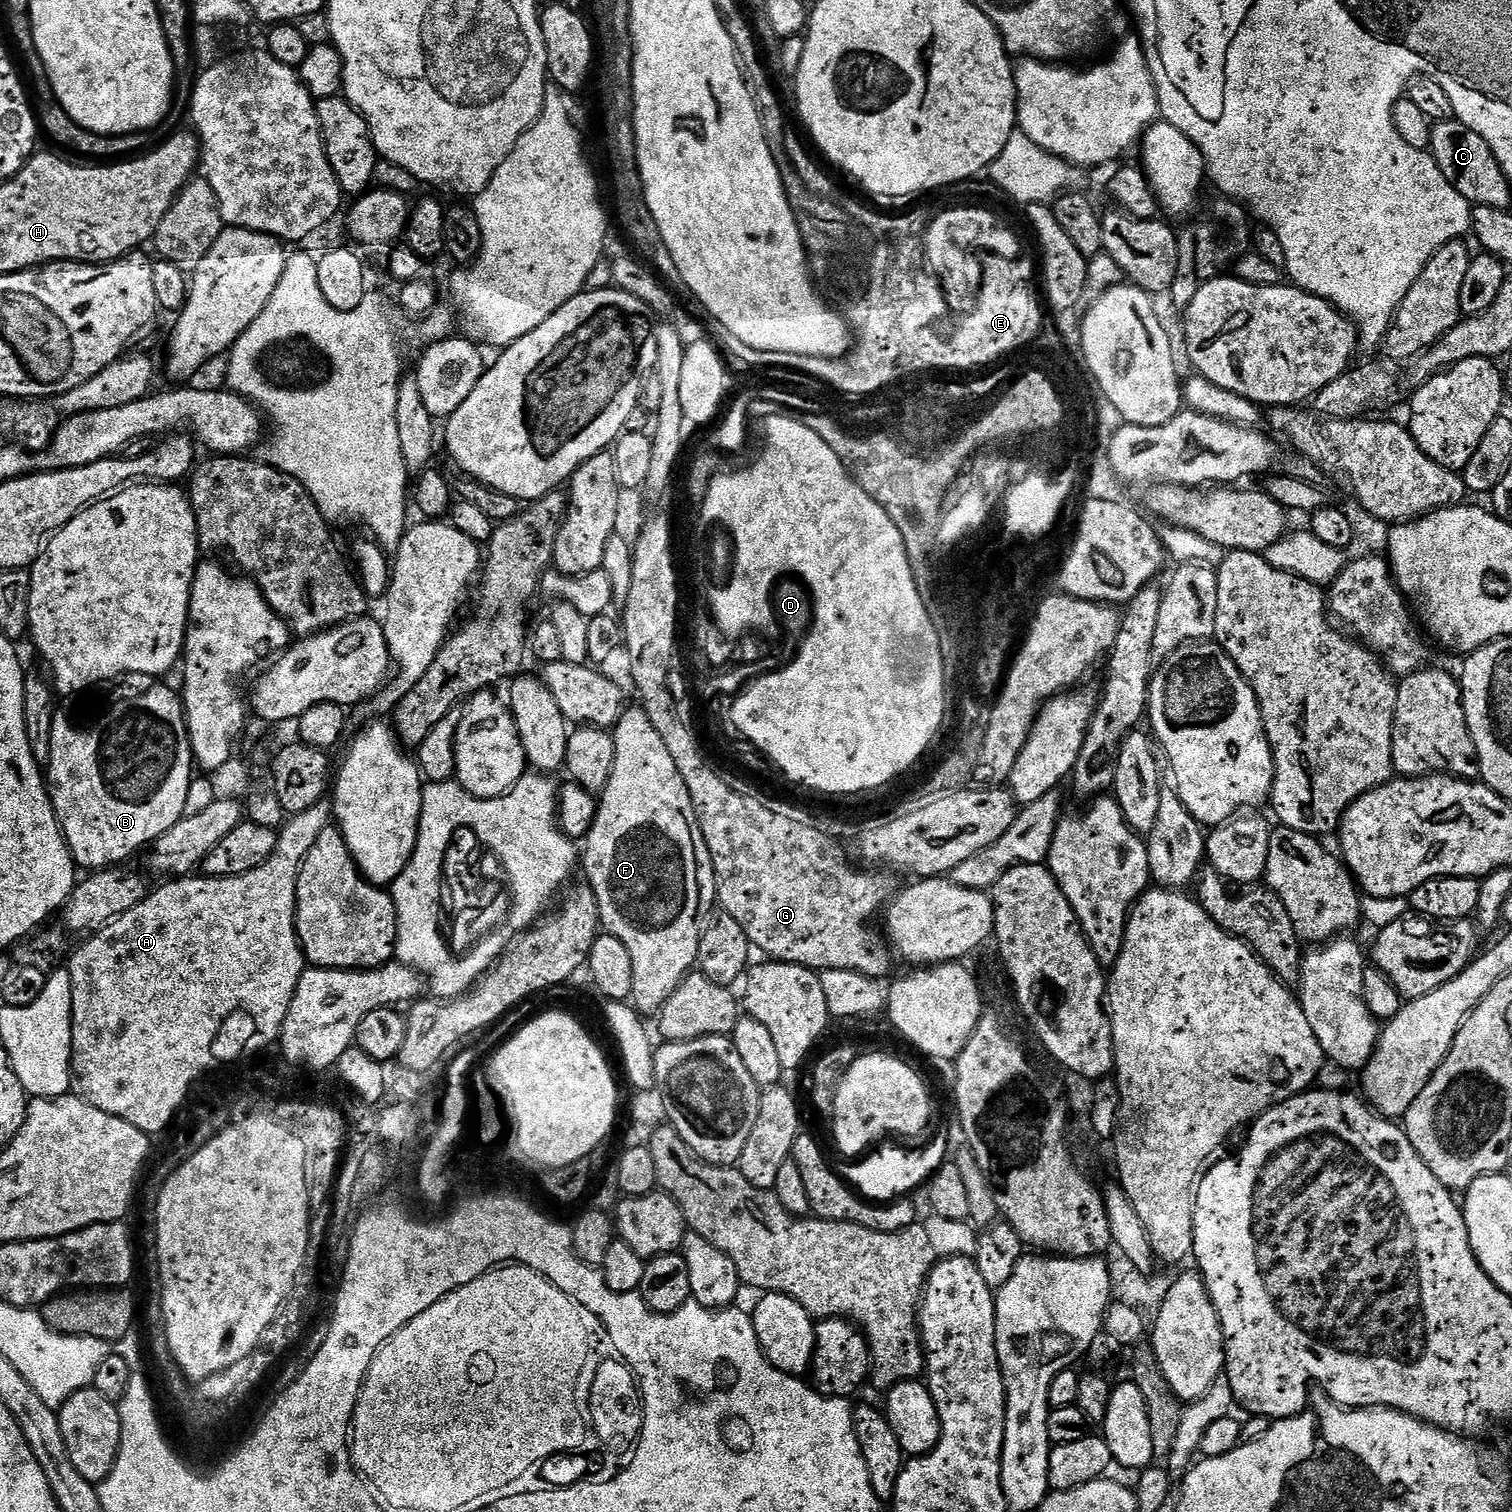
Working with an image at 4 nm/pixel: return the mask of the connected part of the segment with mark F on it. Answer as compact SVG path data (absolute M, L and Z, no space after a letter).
M625 707L620 720L614 725L612 732L614 770L610 770L610 778L606 782L604 791L599 793L596 817L593 820L592 829L589 830L582 844L582 872L584 868L585 874L588 875L585 876L586 883L594 890L594 898L598 898L598 910L603 931L618 938L630 952L630 959L633 962L631 1003L641 1014L647 1014L647 1012L656 1014L666 1002L666 998L670 998L670 994L684 981L684 977L697 967L700 936L704 932L705 921L708 919L709 913L713 911L714 905L717 903L716 875L710 858L710 850L706 846L706 838L702 838L700 823L696 817L694 806L690 802L690 792L686 790L686 782L682 782L682 774L678 774L678 766L674 766L674 758L670 758L670 750L666 750L666 742L662 742L662 734L658 734L658 730L654 730L654 722L650 722L643 707L635 707Z

